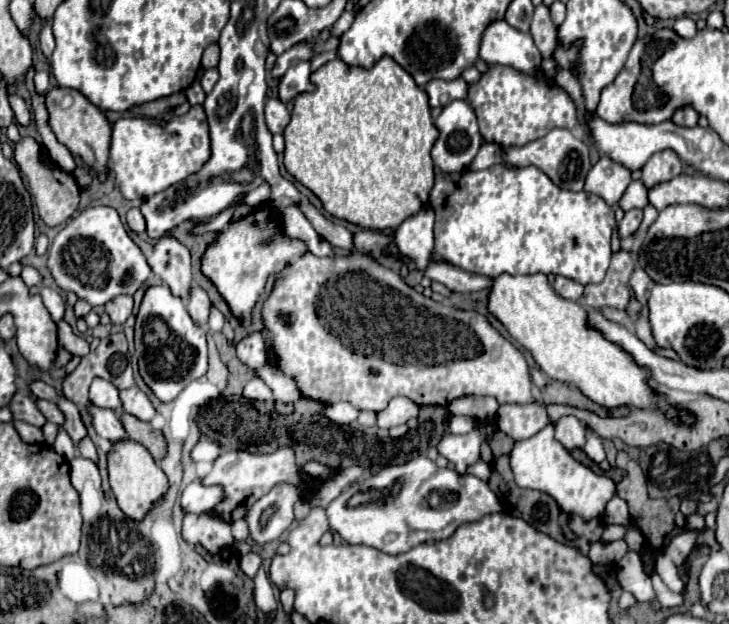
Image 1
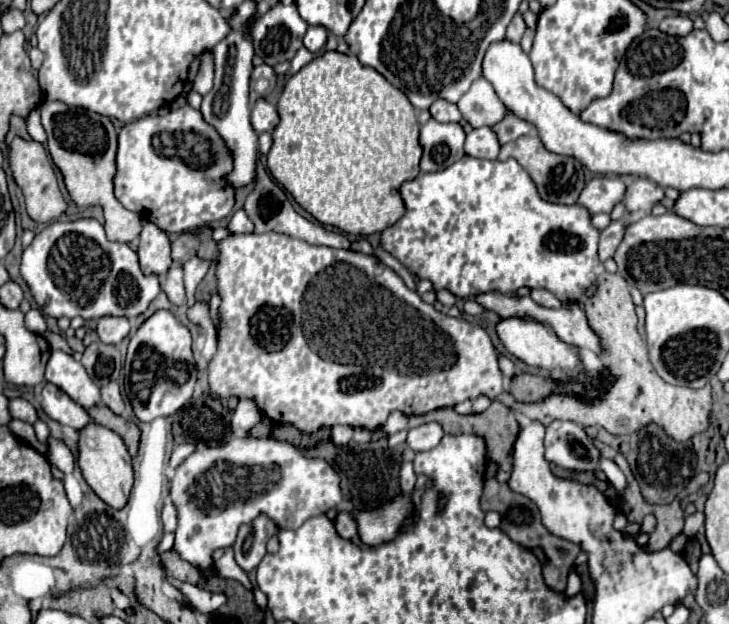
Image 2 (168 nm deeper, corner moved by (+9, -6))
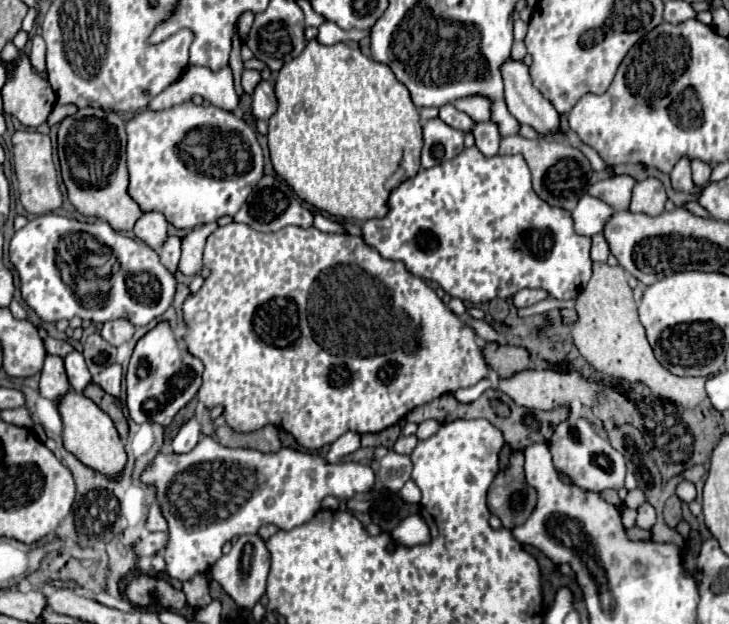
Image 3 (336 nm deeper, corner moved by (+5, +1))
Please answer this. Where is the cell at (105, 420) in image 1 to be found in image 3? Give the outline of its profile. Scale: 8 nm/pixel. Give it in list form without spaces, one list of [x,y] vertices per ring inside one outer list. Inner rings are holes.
[[[59,356],[45,358],[39,390],[41,390],[41,396],[51,400],[55,406],[61,402],[63,396],[69,394],[71,384],[69,384],[65,368],[63,368],[63,358],[59,358]]]

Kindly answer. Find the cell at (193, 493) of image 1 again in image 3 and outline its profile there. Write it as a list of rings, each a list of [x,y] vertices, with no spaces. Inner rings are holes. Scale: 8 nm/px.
[[[149,496],[149,518],[145,526],[149,532],[167,532],[167,520],[161,514],[159,500],[155,496]]]

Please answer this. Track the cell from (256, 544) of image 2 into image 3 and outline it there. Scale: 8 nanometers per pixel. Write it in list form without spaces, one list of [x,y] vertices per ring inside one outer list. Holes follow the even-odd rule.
[[[245,534],[239,536],[233,544],[229,554],[223,554],[213,566],[211,566],[211,578],[215,578],[225,592],[243,608],[253,608],[255,602],[263,596],[265,584],[267,584],[267,572],[269,572],[269,552],[265,546],[265,540],[259,534]]]

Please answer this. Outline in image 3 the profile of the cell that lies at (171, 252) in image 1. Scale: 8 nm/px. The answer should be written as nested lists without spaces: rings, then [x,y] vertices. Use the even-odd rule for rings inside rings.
[[[145,212],[137,220],[133,232],[139,240],[147,242],[149,248],[159,250],[167,240],[167,220],[161,212]]]

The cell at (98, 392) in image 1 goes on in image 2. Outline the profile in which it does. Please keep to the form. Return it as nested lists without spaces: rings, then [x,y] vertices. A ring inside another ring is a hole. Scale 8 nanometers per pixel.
[[[53,351],[47,363],[45,379],[61,387],[75,403],[89,409],[101,403],[99,387],[89,379],[85,367],[75,361],[69,353]]]

